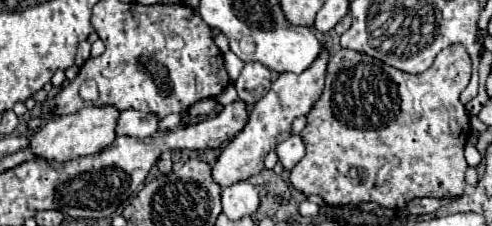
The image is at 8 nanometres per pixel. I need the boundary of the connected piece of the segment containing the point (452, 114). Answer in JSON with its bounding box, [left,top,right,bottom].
[289,44,471,210]

